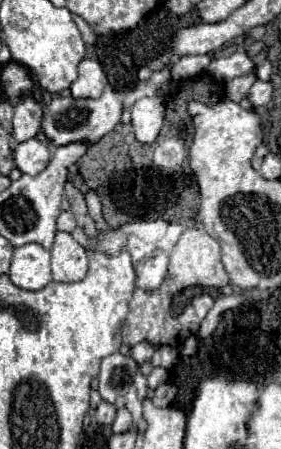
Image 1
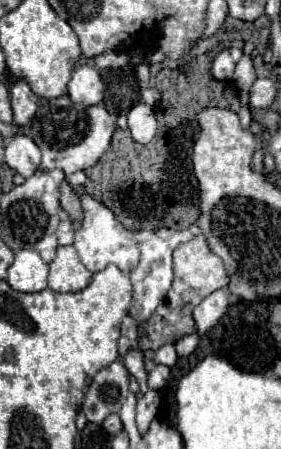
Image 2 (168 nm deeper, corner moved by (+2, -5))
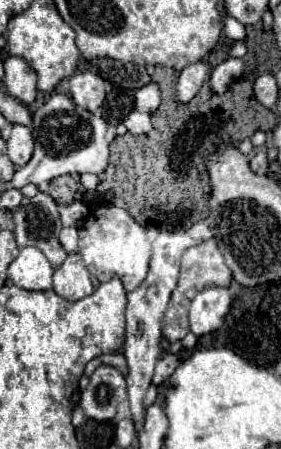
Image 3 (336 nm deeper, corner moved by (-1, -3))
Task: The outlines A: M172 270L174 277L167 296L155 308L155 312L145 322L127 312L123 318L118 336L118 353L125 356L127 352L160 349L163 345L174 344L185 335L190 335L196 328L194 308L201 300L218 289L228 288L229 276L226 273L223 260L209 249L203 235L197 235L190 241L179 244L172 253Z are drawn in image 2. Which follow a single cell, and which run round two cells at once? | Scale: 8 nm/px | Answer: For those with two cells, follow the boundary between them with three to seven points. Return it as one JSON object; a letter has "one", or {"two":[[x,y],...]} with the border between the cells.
{"A":"one"}

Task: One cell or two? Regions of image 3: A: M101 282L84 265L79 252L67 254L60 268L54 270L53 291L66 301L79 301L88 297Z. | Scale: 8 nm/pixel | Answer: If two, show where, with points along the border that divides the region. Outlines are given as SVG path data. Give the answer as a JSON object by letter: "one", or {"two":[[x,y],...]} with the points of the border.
{"A":"one"}

